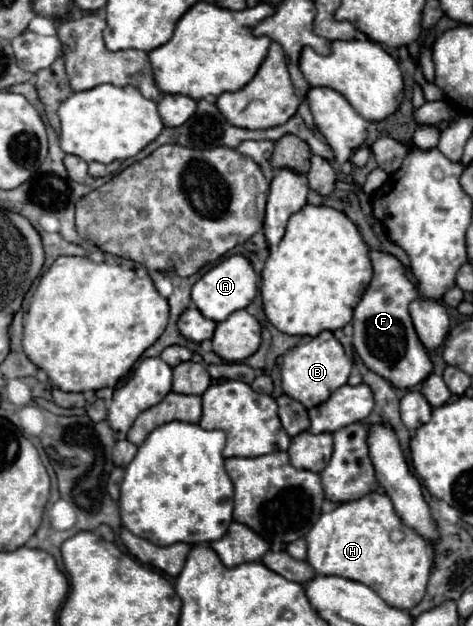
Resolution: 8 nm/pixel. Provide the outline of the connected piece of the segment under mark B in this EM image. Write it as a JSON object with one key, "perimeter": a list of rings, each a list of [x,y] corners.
{"perimeter":[[[322,331],[310,343],[298,345],[282,357],[282,389],[286,395],[310,409],[324,403],[338,387],[346,385],[350,371],[352,361],[346,357],[344,347],[336,341],[332,331]]]}

